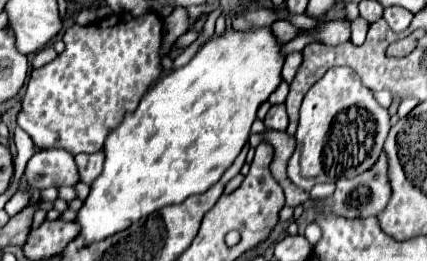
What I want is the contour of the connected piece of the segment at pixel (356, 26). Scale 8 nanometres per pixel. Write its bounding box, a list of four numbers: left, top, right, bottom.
[351,17,369,45]

